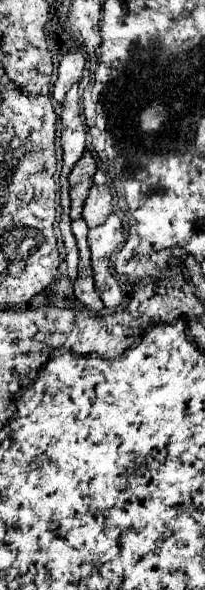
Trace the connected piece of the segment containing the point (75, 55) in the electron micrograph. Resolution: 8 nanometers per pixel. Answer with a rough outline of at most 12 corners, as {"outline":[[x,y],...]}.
{"outline":[[77,50],[61,56],[53,98],[63,104],[83,78],[85,58]]}

